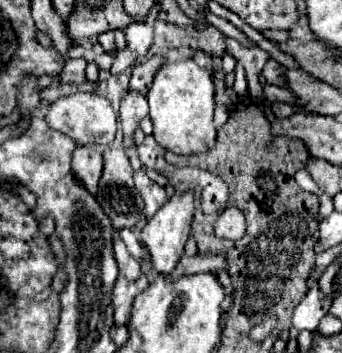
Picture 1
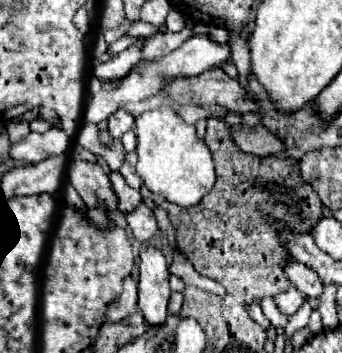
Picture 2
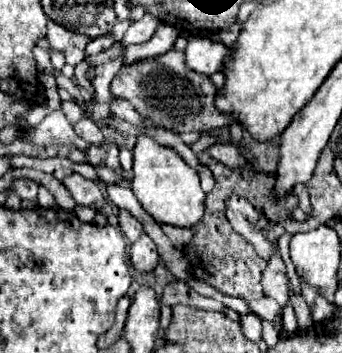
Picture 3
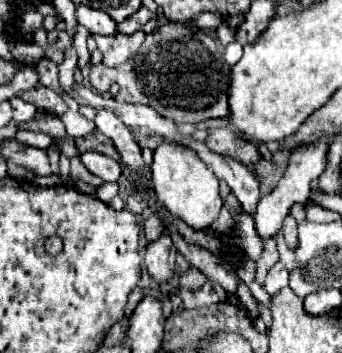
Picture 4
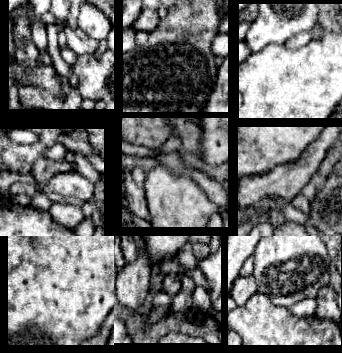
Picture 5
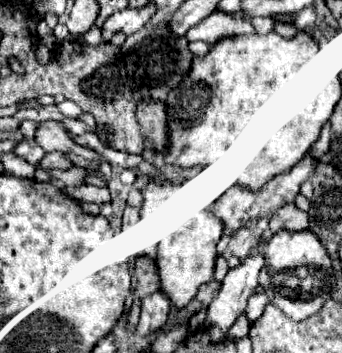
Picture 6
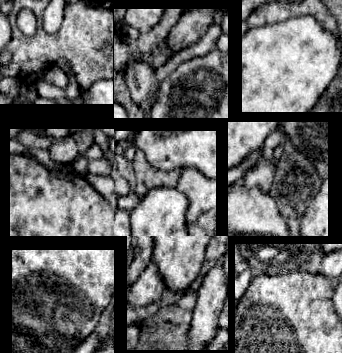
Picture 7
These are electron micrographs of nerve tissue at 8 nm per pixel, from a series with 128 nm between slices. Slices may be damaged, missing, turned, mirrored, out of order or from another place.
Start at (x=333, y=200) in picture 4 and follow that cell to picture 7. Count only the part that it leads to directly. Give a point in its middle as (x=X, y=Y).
(x=159, y=233)

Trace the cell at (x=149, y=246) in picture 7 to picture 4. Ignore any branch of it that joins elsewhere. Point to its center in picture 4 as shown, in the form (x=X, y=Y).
(x=153, y=226)

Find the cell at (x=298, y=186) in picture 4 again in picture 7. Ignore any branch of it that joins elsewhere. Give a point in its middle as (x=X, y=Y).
(x=213, y=294)

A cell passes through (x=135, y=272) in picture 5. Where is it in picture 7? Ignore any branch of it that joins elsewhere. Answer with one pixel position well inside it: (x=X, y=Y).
(x=146, y=291)

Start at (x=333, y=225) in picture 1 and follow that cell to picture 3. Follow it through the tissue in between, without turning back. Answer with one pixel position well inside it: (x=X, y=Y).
(x=316, y=254)

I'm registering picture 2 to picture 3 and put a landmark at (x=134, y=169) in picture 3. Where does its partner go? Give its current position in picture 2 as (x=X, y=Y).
(x=137, y=153)

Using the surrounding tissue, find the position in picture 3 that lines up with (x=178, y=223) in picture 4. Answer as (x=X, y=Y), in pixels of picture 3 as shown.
(x=161, y=236)

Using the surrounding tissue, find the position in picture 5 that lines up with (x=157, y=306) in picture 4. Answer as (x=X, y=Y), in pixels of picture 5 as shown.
(x=130, y=311)

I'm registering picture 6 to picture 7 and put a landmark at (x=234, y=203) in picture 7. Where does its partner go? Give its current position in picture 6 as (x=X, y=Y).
(x=261, y=237)

